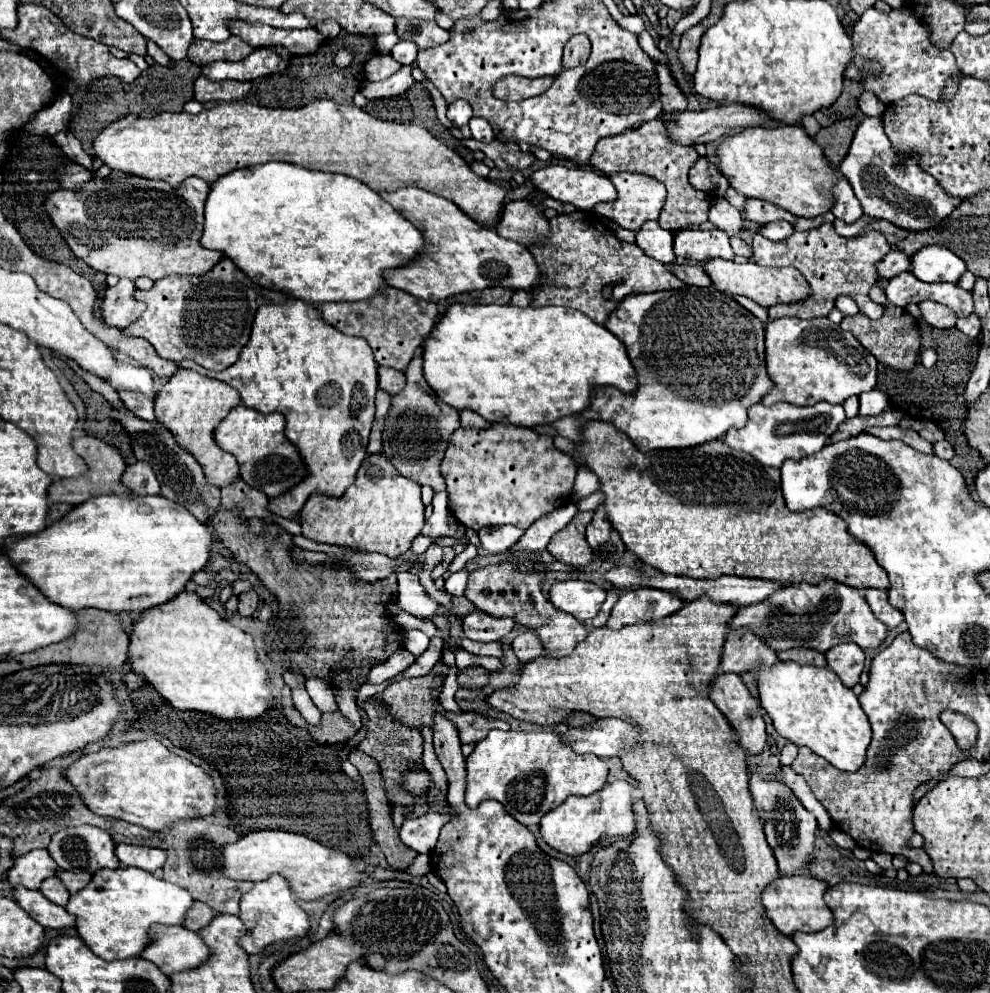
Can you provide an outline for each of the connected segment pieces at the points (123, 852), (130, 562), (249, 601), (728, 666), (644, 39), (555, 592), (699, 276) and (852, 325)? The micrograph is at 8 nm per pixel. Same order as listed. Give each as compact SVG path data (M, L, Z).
M118 844L116 856L120 858L122 866L136 866L146 872L154 872L164 866L166 854L160 848L148 848L148 846L134 846L134 844Z
M96 496L68 512L60 522L38 534L12 538L4 544L8 558L42 590L46 598L72 610L100 608L110 612L144 612L178 596L190 578L202 570L212 556L212 526L200 522L182 506L174 506L164 496Z
M254 590L240 594L240 602L238 602L238 614L240 616L252 616L256 606L258 606L258 594Z
M750 628L730 630L726 636L722 652L722 672L742 674L746 670L756 670L758 664L772 666L778 662L776 650L772 650L758 634Z
M644 30L644 32L640 32L638 34L638 42L640 42L640 46L642 46L642 50L650 56L650 58L656 58L656 60L660 60L662 64L668 64L668 60L664 58L664 54L658 50L658 46L654 44L654 40L652 40L652 36Z
M564 580L554 582L548 590L550 602L566 612L572 614L576 620L590 626L592 618L598 614L602 602L606 600L606 590L588 580Z
M674 264L674 274L690 286L702 286L704 288L704 286L712 284L708 274L704 272L704 268L700 264L682 264L682 266Z
M874 285L871 288L872 300L880 301L880 305L885 307L884 316L878 320L870 320L868 316L864 316L862 312L858 312L856 316L848 316L842 320L840 328L848 330L856 336L856 340L882 364L898 368L898 370L910 370L916 364L918 358L918 348L920 348L920 332L916 326L916 320L910 316L910 312L894 308L886 298L882 288Z

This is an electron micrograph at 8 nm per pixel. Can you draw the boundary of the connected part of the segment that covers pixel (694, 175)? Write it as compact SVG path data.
M698 158L698 162L692 166L690 184L696 190L704 190L704 192L712 194L714 198L724 196L726 190L730 188L726 178L720 174L720 170L716 170L716 166L710 164L706 158Z

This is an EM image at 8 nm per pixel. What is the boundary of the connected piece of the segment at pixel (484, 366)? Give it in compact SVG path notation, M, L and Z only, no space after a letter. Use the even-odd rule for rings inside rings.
M450 306L444 318L424 340L424 376L438 398L456 410L468 406L488 422L514 426L550 424L590 408L590 394L598 386L614 386L626 394L636 392L638 380L624 344L604 326L574 308L516 308L516 306Z

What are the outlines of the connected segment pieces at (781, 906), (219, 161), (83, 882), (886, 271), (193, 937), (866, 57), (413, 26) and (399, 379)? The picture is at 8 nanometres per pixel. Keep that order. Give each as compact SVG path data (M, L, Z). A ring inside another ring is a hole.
M808 872L796 876L780 876L762 892L762 904L766 906L766 914L772 924L784 934L792 936L794 932L818 932L834 922L832 910L822 900L828 884L812 878Z
M238 100L216 104L208 110L202 110L200 114L162 112L154 118L126 114L124 118L110 122L102 132L96 134L92 150L94 156L102 160L102 164L106 164L110 170L120 170L124 174L142 176L148 180L164 180L170 186L180 186L190 176L198 176L204 182L212 184L232 170L254 164L266 164L272 160L296 164L308 170L354 176L376 192L394 192L406 186L416 186L454 202L464 214L472 216L476 222L482 222L486 226L496 224L502 200L506 196L504 188L492 184L482 176L476 176L454 150L436 140L426 128L416 124L396 124L378 120L358 106L336 104L332 100L316 100L306 104L304 108L264 108L252 102Z
M58 870L58 876L64 880L64 886L68 886L70 894L80 892L92 880L92 874L88 874L88 872L78 872L76 874L76 872L62 872L62 870Z
M892 250L884 260L880 260L878 262L878 274L882 276L882 278L894 278L894 276L898 276L898 274L902 274L902 272L906 272L908 268L910 268L910 256L906 254L906 252L902 252L902 250Z
M156 926L156 930L160 930L160 938L144 950L142 958L160 966L168 976L198 968L212 956L210 946L206 946L202 936L194 930L184 926Z
M874 8L866 10L854 24L852 34L854 58L848 62L844 76L858 80L866 90L872 90L884 104L902 100L908 94L922 94L930 100L940 100L940 90L948 76L962 78L950 50L932 46L928 32L916 24L916 18L906 8L882 14Z
M396 20L396 34L402 40L412 40L418 48L432 48L448 40L448 30L440 28L434 20Z
M380 366L378 368L378 386L382 390L386 390L390 396L398 394L406 384L406 376L404 372L396 370L396 368L388 368L388 366Z

